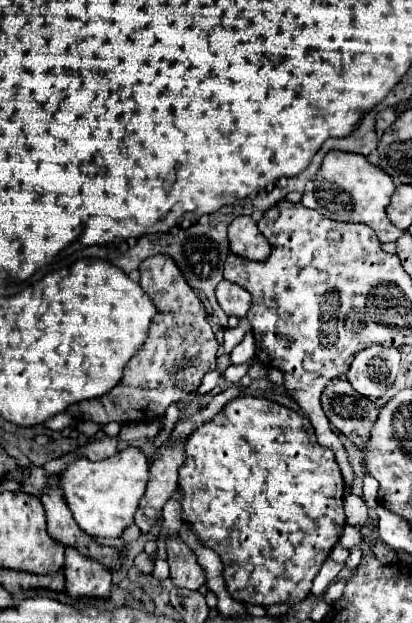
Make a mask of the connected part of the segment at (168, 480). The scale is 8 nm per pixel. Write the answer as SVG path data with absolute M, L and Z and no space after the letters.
M184 440L160 448L160 458L150 466L150 480L144 494L144 508L136 510L136 526L148 534L156 518L178 488L178 470L184 464Z

